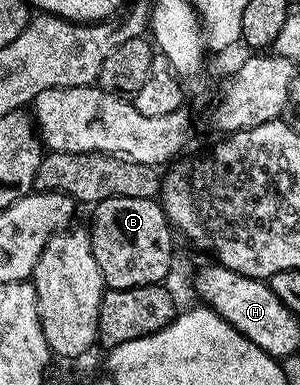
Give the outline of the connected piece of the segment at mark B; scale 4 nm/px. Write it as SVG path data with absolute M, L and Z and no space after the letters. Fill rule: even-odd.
M109 197L97 202L93 209L94 222L88 225L88 232L106 289L131 289L167 280L174 261L176 233L157 200Z

